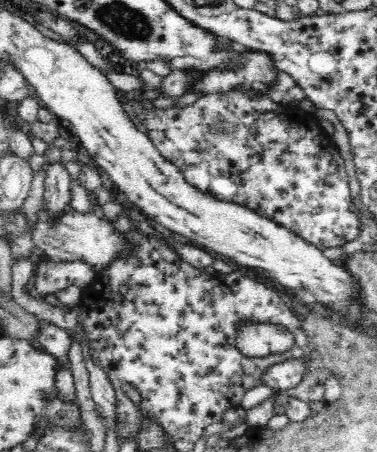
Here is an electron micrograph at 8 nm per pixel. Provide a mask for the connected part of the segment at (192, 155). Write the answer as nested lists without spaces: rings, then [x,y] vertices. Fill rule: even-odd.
[[[244,88],[216,90],[215,92],[203,94],[193,105],[183,107],[173,106],[172,108],[166,110],[161,109],[152,114],[147,114],[145,110],[141,110],[141,108],[137,107],[136,113],[143,119],[143,122],[150,130],[148,137],[150,137],[150,140],[157,146],[157,149],[163,156],[166,156],[168,160],[173,162],[177,167],[180,167],[188,182],[197,187],[197,189],[211,194],[219,200],[235,202],[239,205],[247,206],[256,212],[258,211],[263,217],[271,218],[277,223],[289,227],[295,234],[302,236],[309,243],[315,244],[315,247],[321,250],[330,247],[341,247],[359,236],[360,211],[355,208],[355,205],[351,202],[349,177],[345,170],[345,159],[341,157],[341,153],[333,140],[332,134],[327,134],[323,128],[321,128],[321,123],[315,114],[303,111],[296,105],[275,102],[273,99],[269,98],[269,96],[263,94],[263,92],[255,92]],[[219,117],[222,117],[222,126],[220,128],[219,126],[209,128],[209,125],[211,125],[215,119],[219,119]]]

